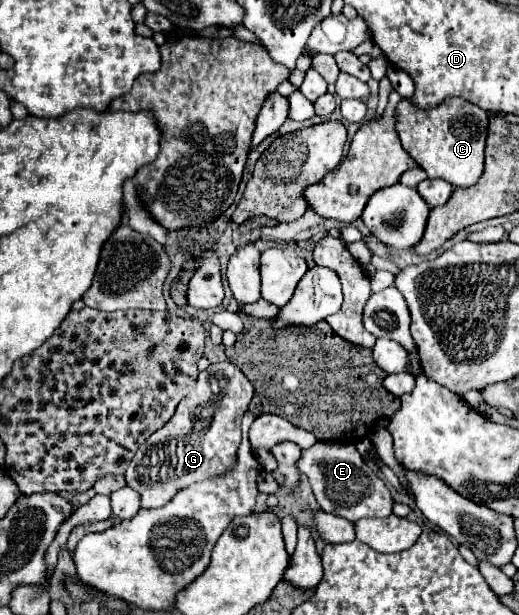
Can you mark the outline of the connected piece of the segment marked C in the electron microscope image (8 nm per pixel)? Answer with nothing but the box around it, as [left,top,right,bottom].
[396,98,488,188]

